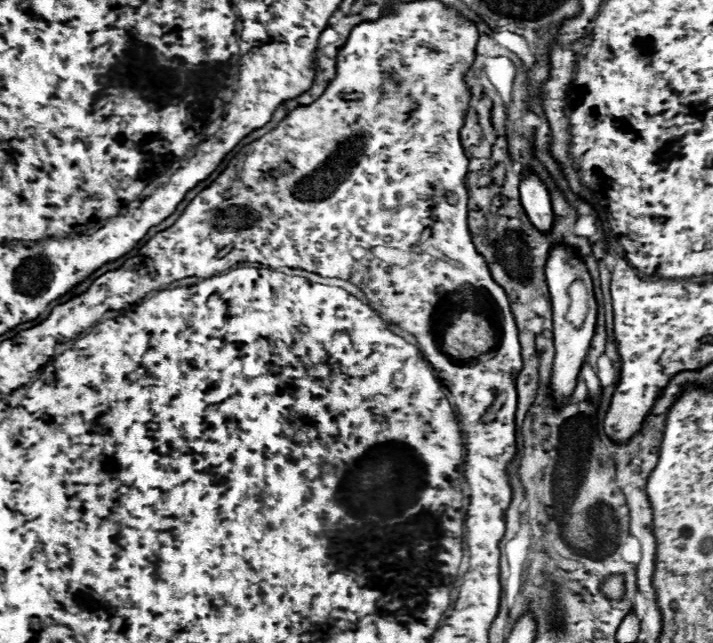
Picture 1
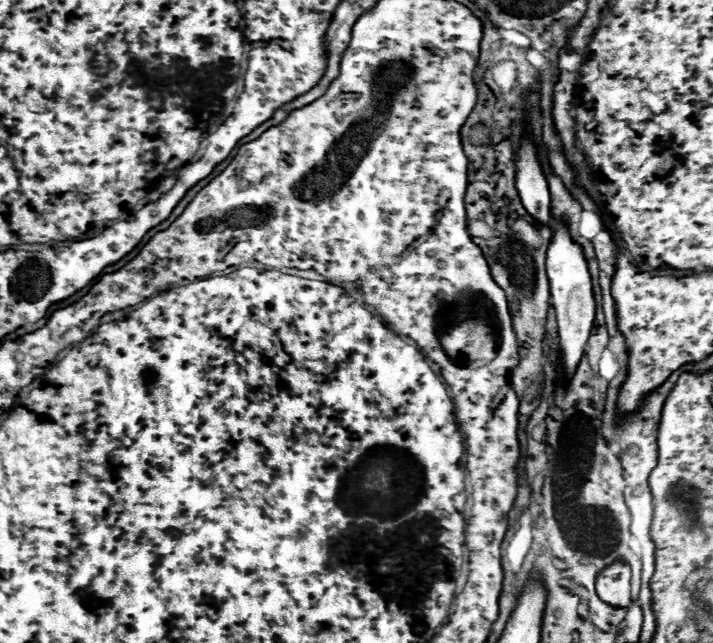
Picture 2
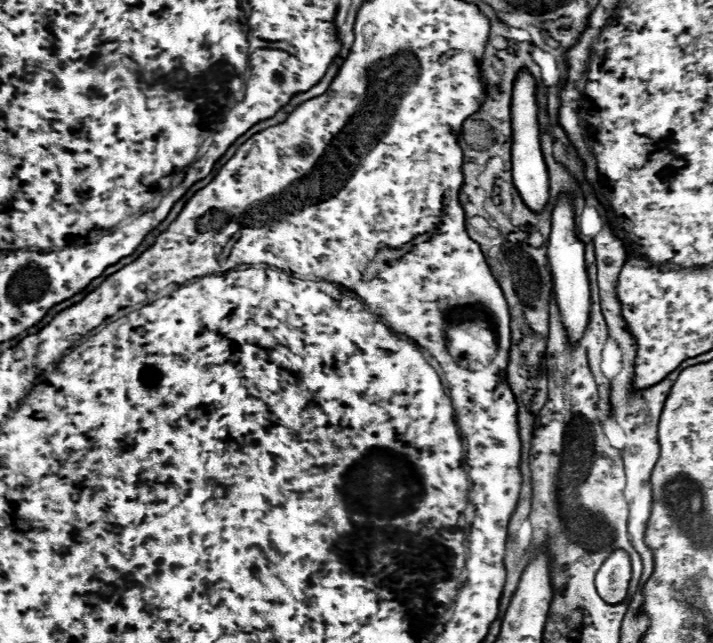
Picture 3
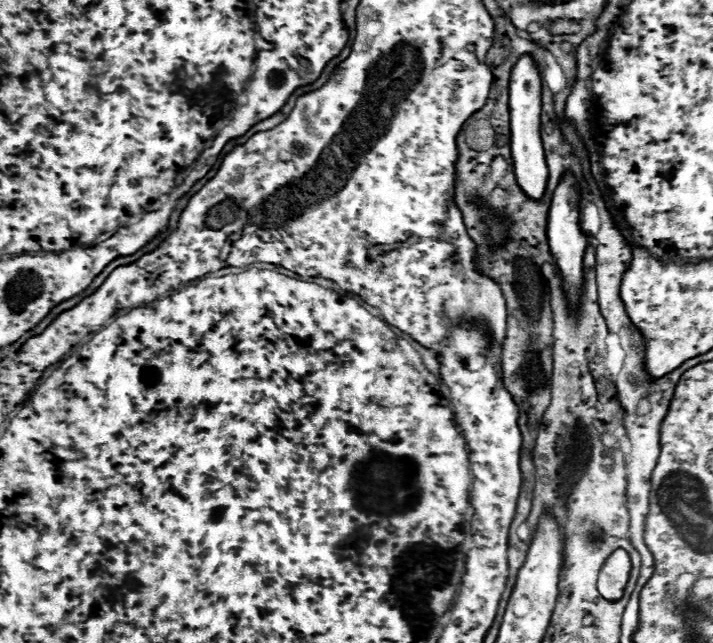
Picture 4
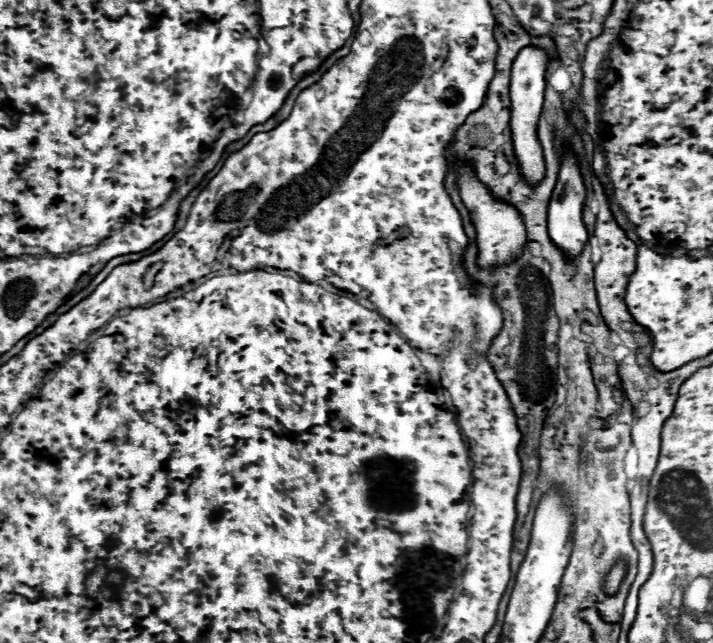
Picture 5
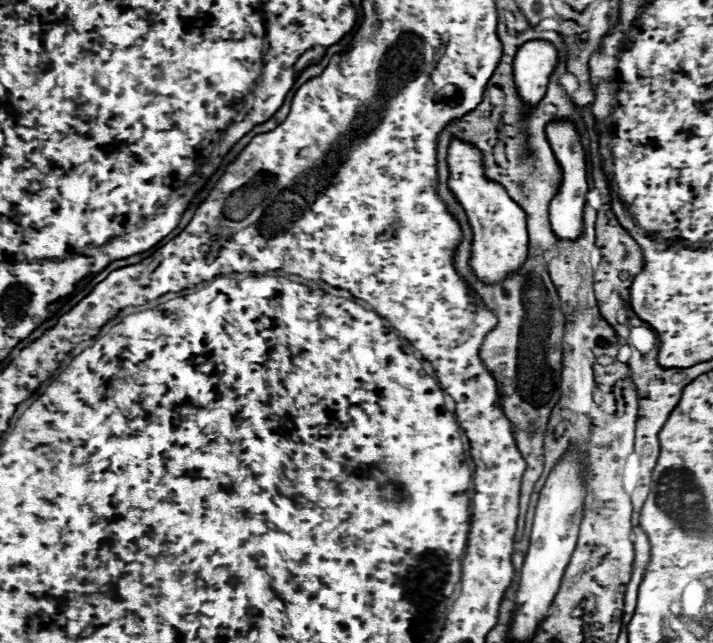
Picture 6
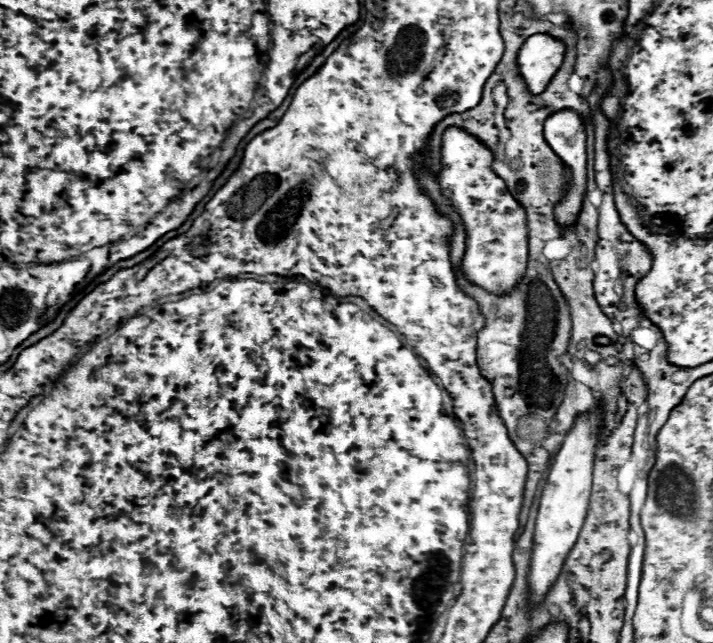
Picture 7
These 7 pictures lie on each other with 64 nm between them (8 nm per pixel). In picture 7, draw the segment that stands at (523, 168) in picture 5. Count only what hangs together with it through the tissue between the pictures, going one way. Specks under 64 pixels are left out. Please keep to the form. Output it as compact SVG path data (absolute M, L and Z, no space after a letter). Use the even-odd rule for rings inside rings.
M548 34L530 36L518 52L518 70L530 94L546 90L564 60L564 44Z

